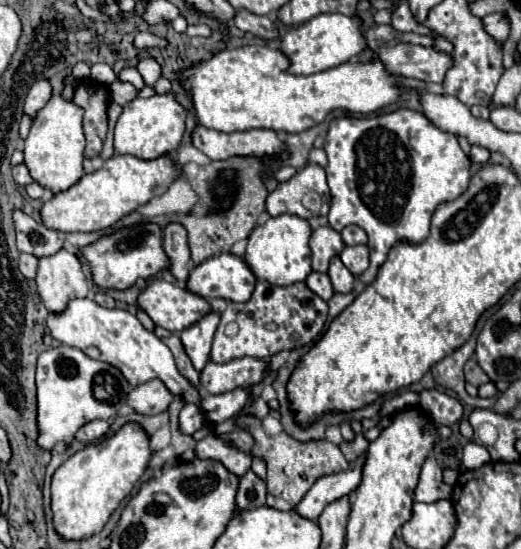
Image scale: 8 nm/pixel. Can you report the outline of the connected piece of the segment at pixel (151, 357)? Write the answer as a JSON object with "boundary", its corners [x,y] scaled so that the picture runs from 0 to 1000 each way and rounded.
{"boundary":[[[140,545],[132,548],[132,559],[121,570],[94,574],[90,592],[98,599],[98,610],[117,621],[121,628],[136,628],[155,636],[175,654],[202,658],[217,668],[225,668],[236,687],[248,694],[251,705],[263,705],[278,694],[305,690],[317,698],[324,716],[332,723],[344,723],[351,734],[386,738],[386,716],[378,705],[370,705],[344,676],[332,654],[332,643],[324,632],[294,607],[282,603],[259,574],[251,574],[240,563],[202,563],[190,559],[175,545]]]}

